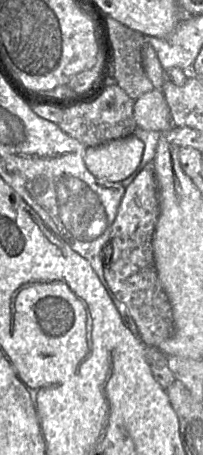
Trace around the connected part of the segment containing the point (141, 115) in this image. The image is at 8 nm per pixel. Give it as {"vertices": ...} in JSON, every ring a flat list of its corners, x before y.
{"vertices":[[153,89,135,100,137,128,167,132,173,127,171,112,161,89]]}

